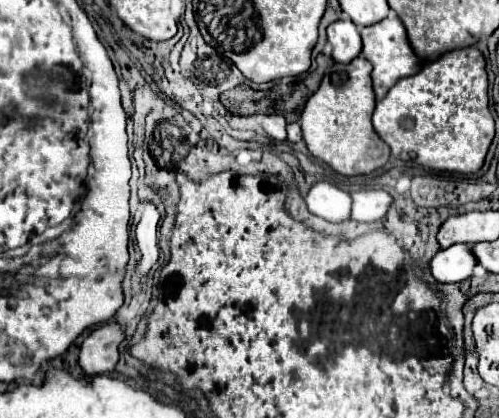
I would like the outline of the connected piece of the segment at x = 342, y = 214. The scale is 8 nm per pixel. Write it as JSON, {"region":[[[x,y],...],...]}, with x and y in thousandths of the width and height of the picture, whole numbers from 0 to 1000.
{"region":[[[653,431],[625,440],[609,478],[625,512],[657,531],[689,531],[701,522],[701,464]]]}

